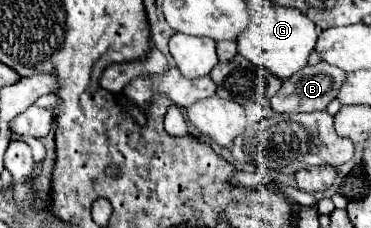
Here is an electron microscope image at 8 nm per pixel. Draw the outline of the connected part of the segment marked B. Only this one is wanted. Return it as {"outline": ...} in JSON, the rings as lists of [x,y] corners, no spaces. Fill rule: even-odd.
{"outline":[[[320,62],[306,66],[294,76],[286,78],[282,88],[270,98],[272,112],[298,114],[324,110],[336,96],[346,78],[346,72]]]}

